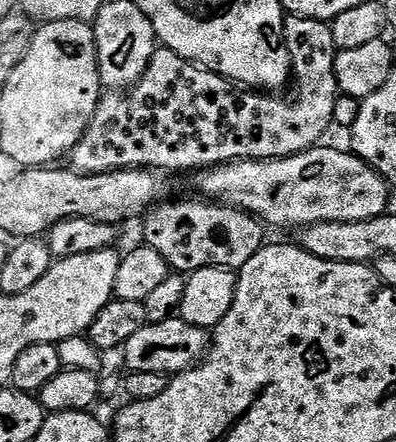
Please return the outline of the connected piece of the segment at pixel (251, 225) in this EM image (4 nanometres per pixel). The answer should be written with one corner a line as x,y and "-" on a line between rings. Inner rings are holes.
204,199
197,201
173,201
170,205
158,204
145,214
144,244
149,245
163,259
167,259
170,270
181,275
199,271
203,267
223,267
239,271
251,255
266,244
266,226
252,213
233,209
229,205
210,203

